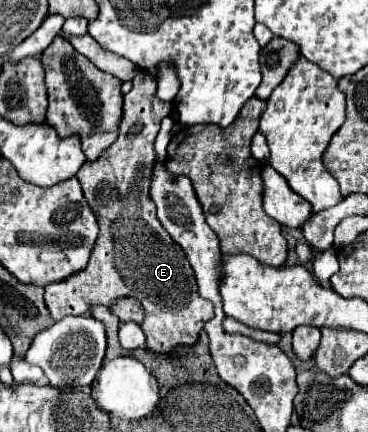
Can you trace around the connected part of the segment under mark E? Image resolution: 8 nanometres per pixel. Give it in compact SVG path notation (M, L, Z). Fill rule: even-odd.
M139 71L133 79L133 89L125 95L123 103L123 119L119 125L119 137L117 141L93 163L83 163L83 167L77 171L77 179L83 187L83 195L91 207L91 211L97 217L99 223L99 237L95 241L91 259L87 269L81 273L75 273L73 277L67 277L65 281L57 281L53 285L45 287L45 303L51 311L51 317L55 321L67 317L67 315L89 315L89 309L93 305L107 305L111 307L115 299L119 297L133 297L143 305L145 319L141 323L141 329L147 337L147 347L153 353L165 353L171 357L177 357L177 347L181 345L195 345L199 339L199 333L213 317L213 305L209 300L204 300L197 293L197 279L193 273L193 267L189 265L189 259L185 257L183 249L169 237L169 233L163 229L159 219L155 217L155 205L149 197L149 185L151 185L151 169L155 161L155 137L159 133L161 119L167 117L173 109L171 103L157 99L157 81L151 73Z

